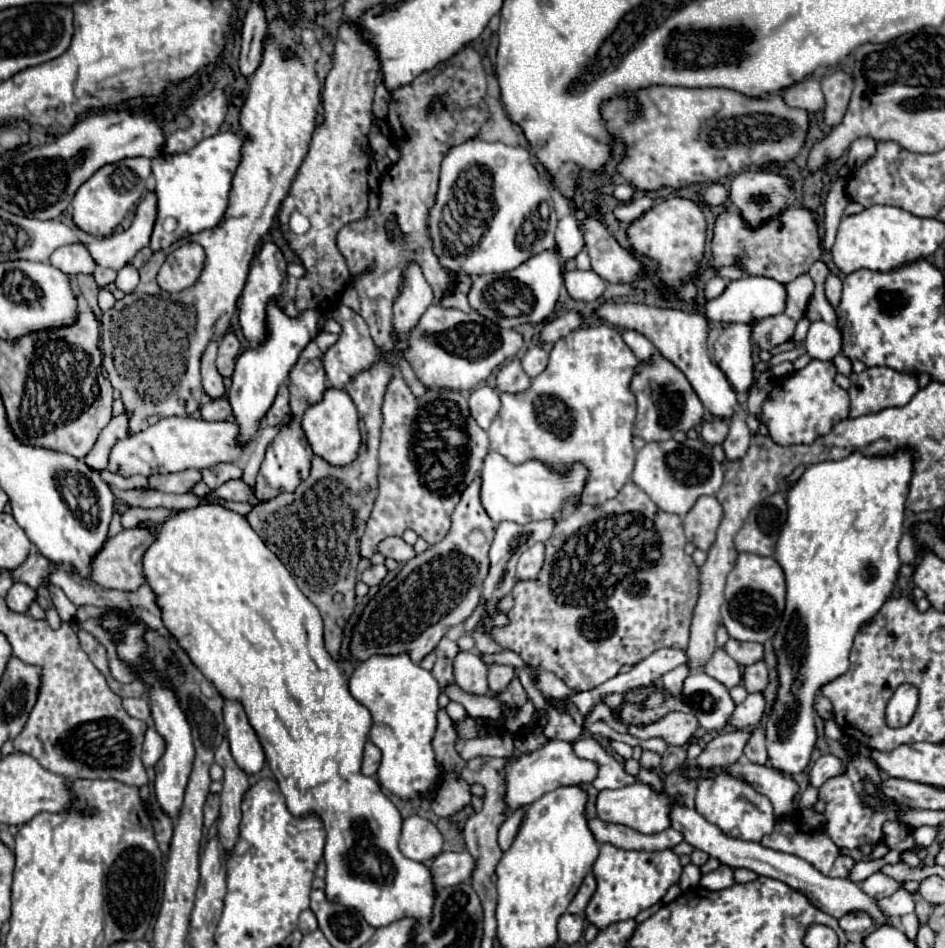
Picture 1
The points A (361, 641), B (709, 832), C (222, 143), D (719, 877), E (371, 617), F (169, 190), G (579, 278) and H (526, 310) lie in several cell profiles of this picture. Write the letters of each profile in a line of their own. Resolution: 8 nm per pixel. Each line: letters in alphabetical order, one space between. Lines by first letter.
A E
B
C F
D
G
H

